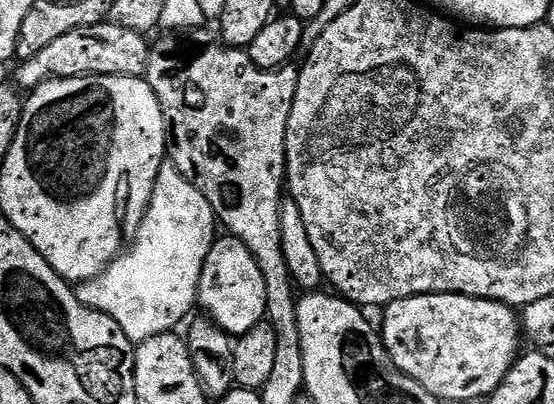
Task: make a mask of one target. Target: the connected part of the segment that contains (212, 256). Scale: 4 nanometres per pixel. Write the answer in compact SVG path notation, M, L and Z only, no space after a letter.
M220 237L213 242L206 257L206 265L202 269L198 303L201 308L208 307L207 314L212 322L232 337L244 335L265 318L268 310L266 281L262 277L262 269L258 269L258 261L242 240Z

